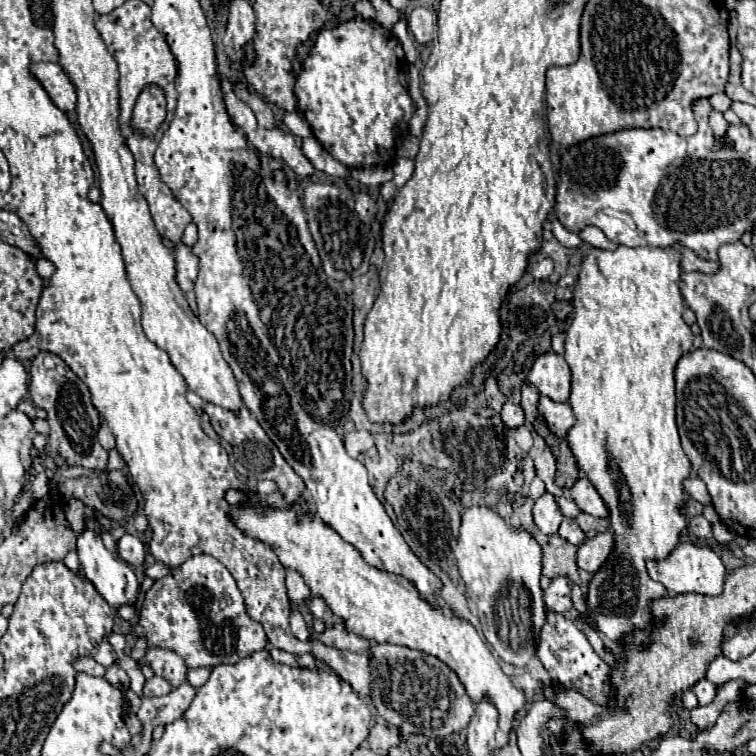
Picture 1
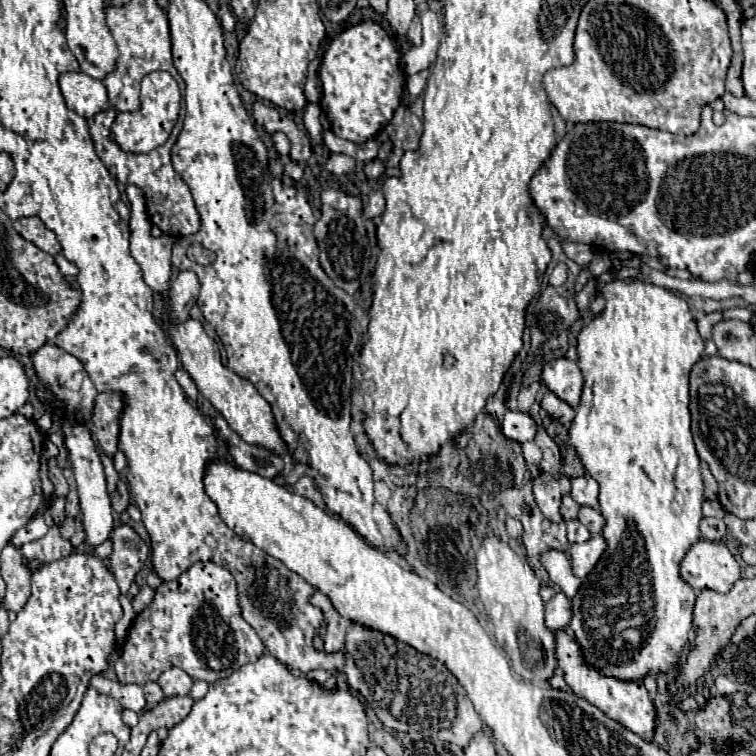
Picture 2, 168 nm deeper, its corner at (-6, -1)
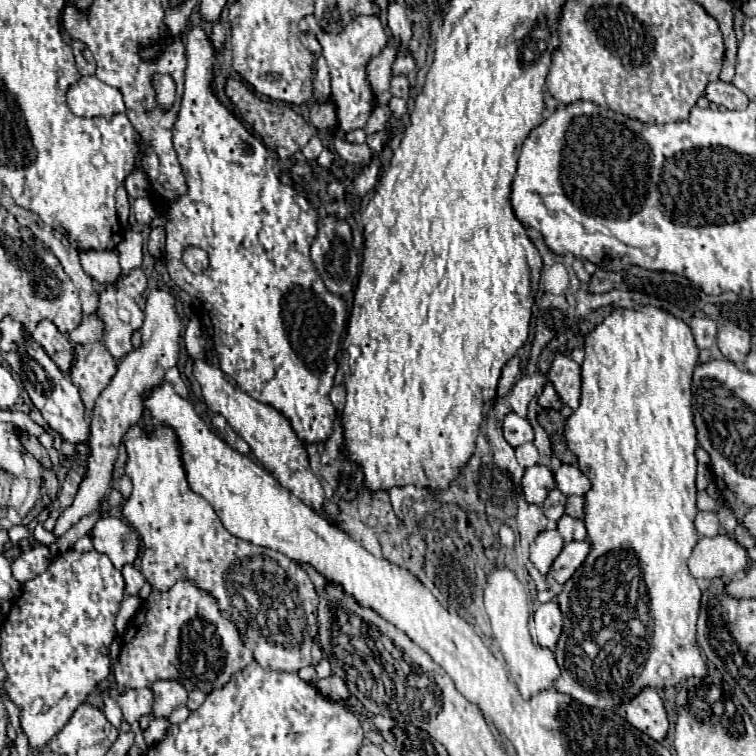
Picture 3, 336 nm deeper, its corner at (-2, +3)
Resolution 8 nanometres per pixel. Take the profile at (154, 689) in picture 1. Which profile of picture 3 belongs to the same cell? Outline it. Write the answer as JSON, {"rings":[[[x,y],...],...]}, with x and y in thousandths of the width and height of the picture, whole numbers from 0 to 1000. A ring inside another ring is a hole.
{"rings":[[[188,910],[188,913],[146,913],[148,926],[159,934],[164,952],[169,958],[180,955],[185,947],[198,944],[201,942],[201,931],[204,931],[204,921],[198,910]]]}

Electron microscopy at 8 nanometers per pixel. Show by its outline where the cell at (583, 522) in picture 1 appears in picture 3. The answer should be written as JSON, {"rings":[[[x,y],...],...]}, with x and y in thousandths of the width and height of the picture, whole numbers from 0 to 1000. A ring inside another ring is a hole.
{"rings":[[[751,656],[751,661],[749,661],[749,677],[746,680],[770,688],[772,685],[772,659],[770,656]]]}

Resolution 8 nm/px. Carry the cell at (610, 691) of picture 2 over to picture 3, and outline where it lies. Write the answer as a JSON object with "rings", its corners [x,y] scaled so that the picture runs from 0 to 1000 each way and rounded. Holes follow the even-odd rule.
{"rings":[[[852,910],[839,926],[823,931],[815,939],[828,955],[839,958],[839,963],[854,968],[862,979],[876,981],[884,968],[884,947],[878,939],[878,929],[865,910]]]}

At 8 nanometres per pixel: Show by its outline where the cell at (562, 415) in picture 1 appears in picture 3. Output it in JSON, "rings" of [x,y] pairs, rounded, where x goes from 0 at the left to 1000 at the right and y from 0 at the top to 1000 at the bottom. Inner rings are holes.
{"rings":[[[722,505],[717,521],[712,524],[712,534],[720,537],[720,540],[733,540],[733,542],[741,542],[743,540],[743,532],[741,532],[741,526],[738,526],[730,505]]]}

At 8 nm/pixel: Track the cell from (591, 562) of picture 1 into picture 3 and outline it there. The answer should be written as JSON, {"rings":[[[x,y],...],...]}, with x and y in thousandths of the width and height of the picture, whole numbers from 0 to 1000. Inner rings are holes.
{"rings":[[[778,714],[746,720],[746,725],[738,733],[738,738],[733,741],[725,762],[730,762],[730,767],[735,767],[738,772],[746,772],[767,751],[767,746],[778,735],[778,730],[780,730],[780,717]]]}

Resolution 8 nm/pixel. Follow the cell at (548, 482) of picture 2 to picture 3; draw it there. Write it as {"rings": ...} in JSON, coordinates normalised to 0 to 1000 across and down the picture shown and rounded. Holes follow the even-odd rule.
{"rings":[[[712,614],[704,616],[704,619],[698,619],[696,627],[693,627],[693,632],[690,632],[690,646],[693,646],[696,661],[701,667],[714,669],[722,661],[725,651],[735,646],[733,630],[730,630],[728,619],[725,616],[712,616]]]}

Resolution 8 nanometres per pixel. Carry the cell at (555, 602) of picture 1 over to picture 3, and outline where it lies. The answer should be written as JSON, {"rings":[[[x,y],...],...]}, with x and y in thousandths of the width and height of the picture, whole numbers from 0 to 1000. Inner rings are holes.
{"rings":[[[722,796],[712,799],[706,807],[706,831],[701,833],[704,847],[717,854],[733,860],[738,841],[743,836],[743,812],[735,796]]]}

